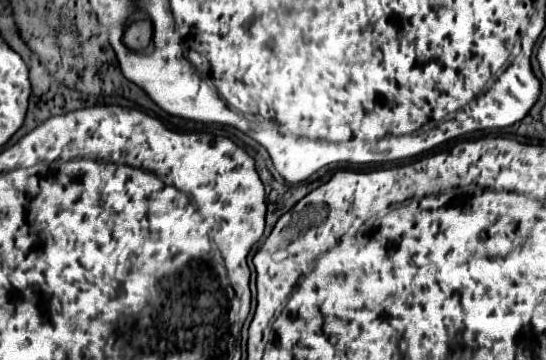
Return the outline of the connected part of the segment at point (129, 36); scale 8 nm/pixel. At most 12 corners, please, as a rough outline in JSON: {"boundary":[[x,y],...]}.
{"boundary":[[136,21],[126,29],[126,45],[140,51],[152,39],[152,23]]}

